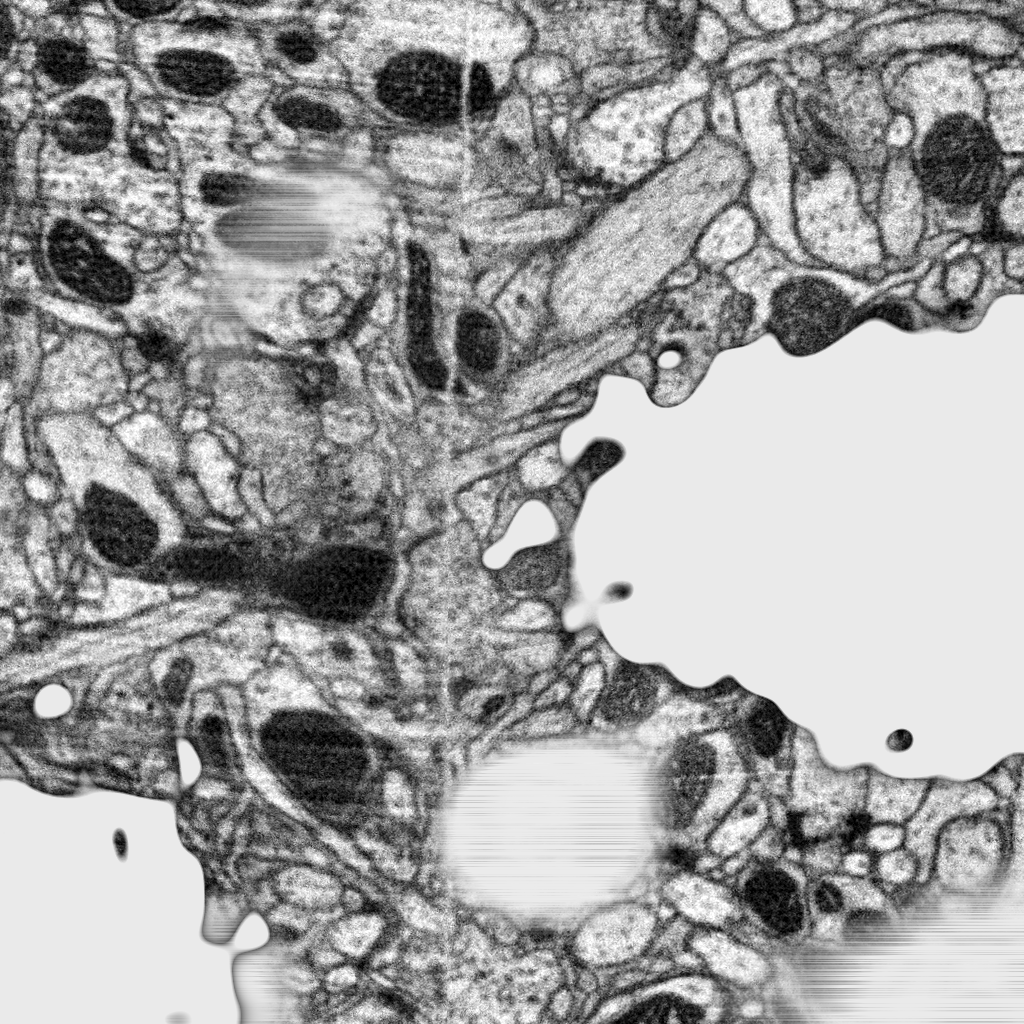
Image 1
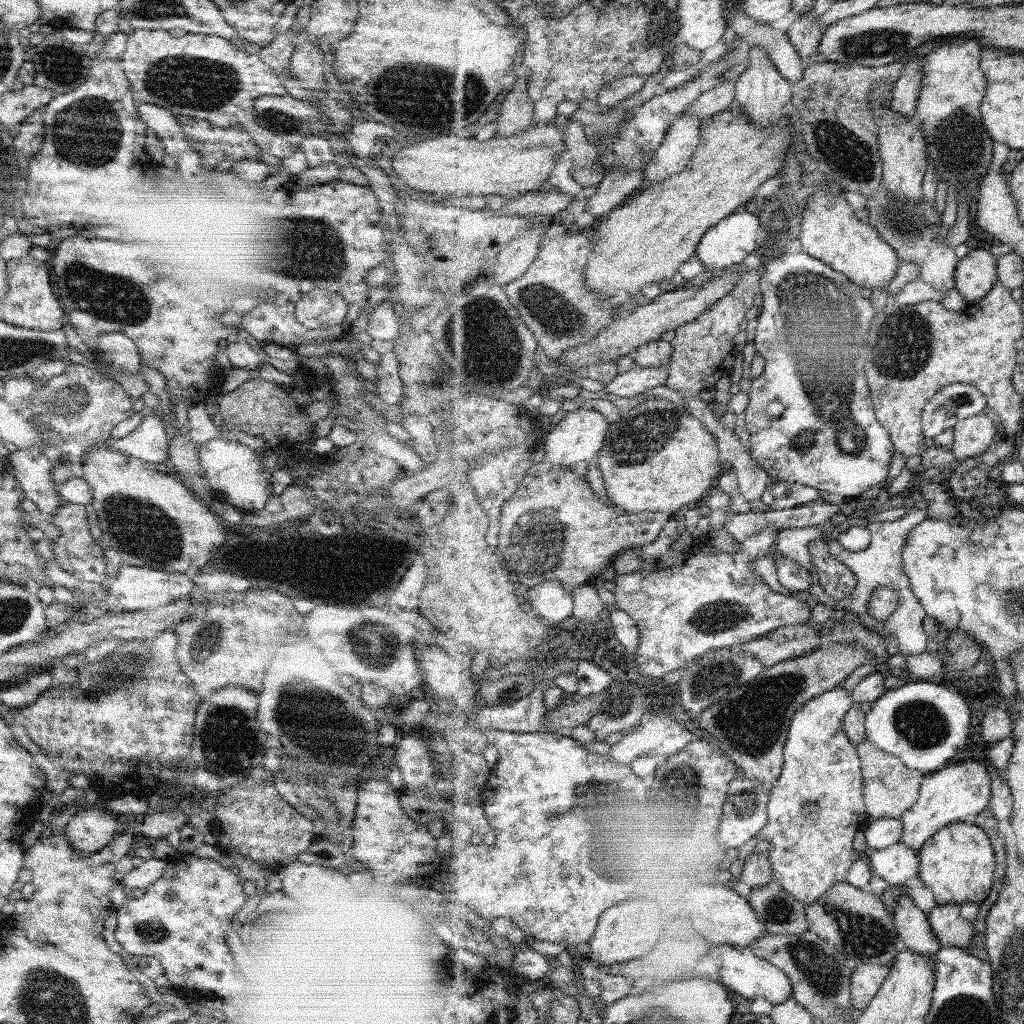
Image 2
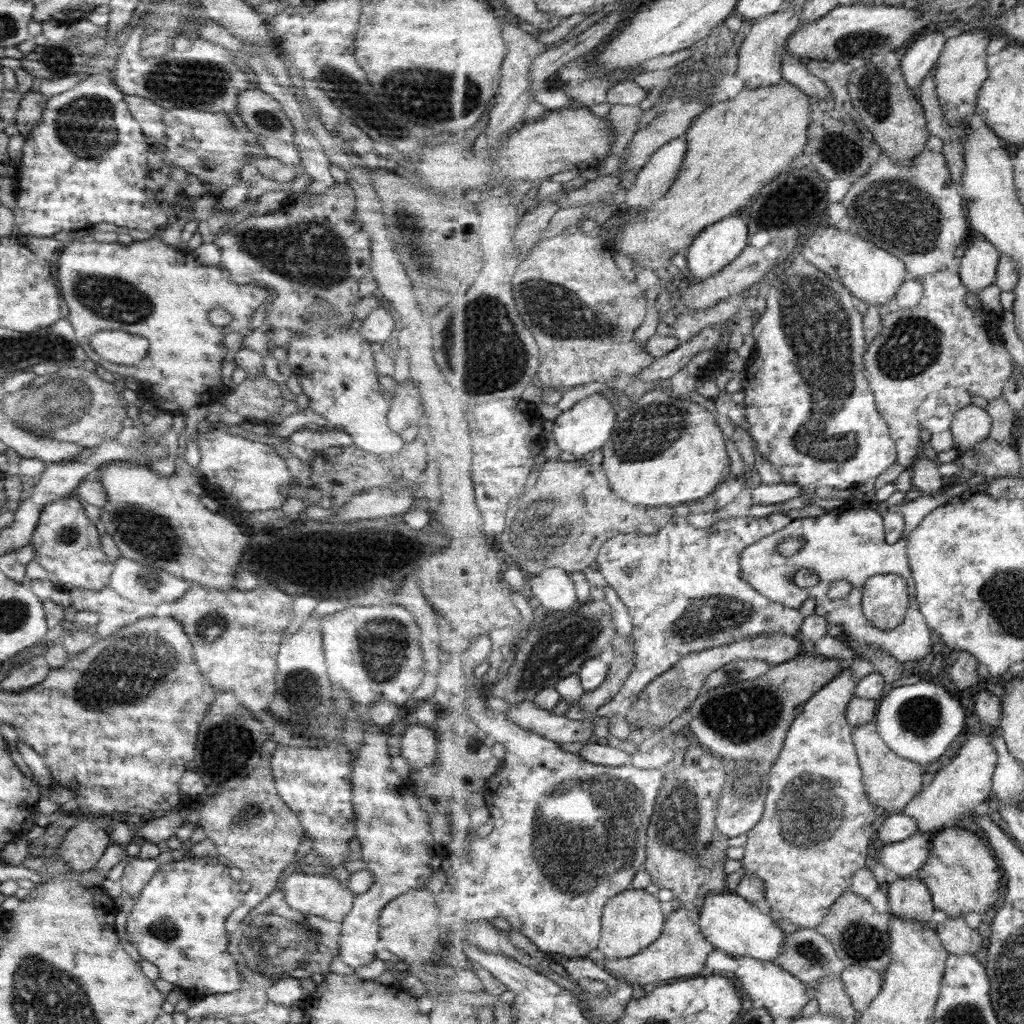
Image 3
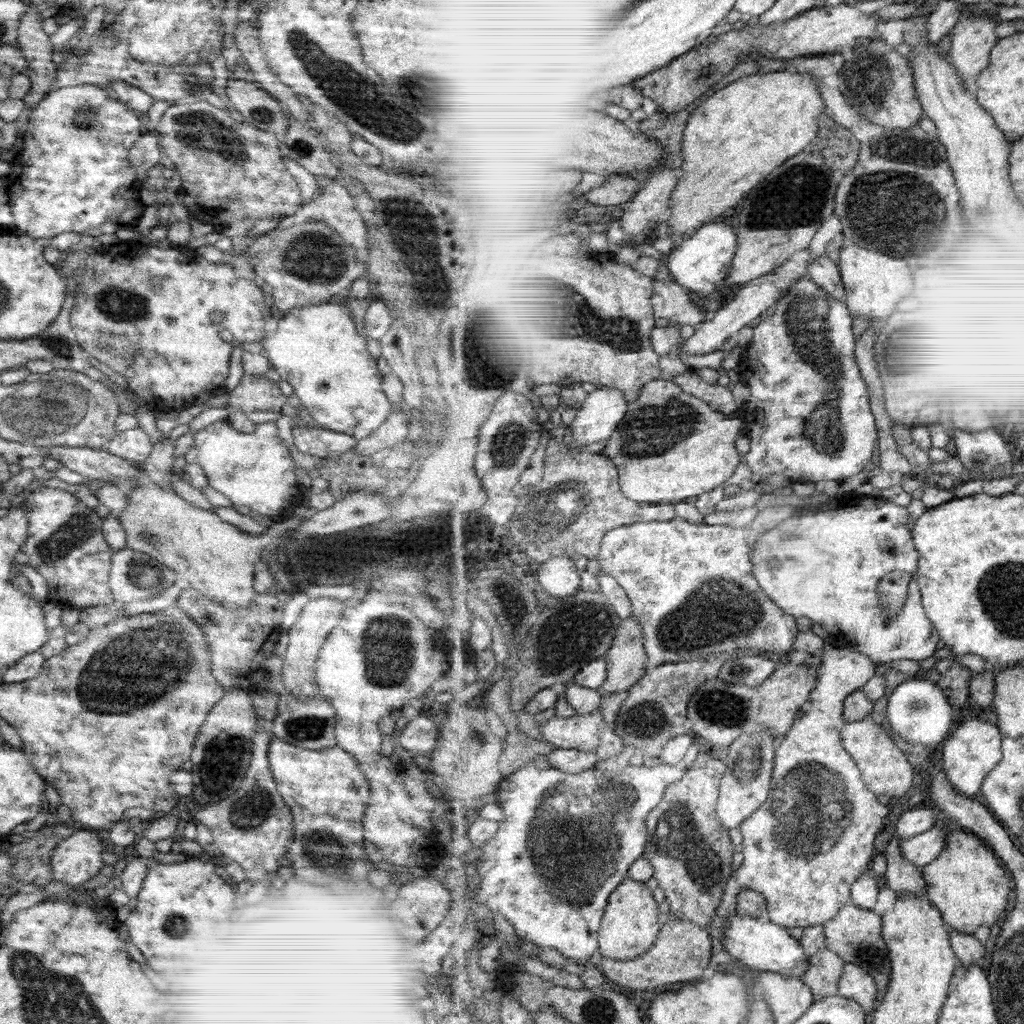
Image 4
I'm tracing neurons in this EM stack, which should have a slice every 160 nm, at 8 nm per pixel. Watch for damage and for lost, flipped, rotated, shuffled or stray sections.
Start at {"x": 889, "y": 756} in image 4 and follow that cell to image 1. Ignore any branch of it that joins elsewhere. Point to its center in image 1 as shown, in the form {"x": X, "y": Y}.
{"x": 896, "y": 796}

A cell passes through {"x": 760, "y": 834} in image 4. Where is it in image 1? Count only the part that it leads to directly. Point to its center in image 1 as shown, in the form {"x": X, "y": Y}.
{"x": 831, "y": 787}

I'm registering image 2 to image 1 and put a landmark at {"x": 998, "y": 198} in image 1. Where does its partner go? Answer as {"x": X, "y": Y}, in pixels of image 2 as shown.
{"x": 1001, "y": 199}

